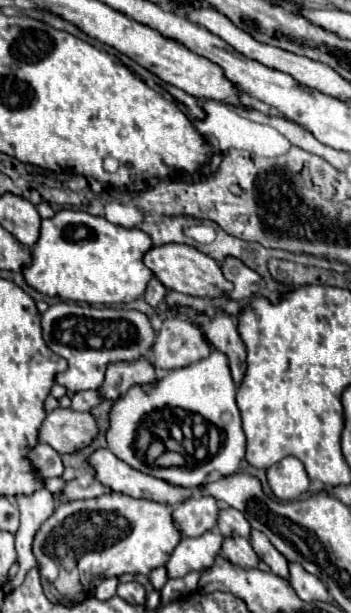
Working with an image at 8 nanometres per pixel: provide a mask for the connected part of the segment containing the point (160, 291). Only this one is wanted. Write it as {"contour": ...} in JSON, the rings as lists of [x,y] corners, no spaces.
{"contour":[[[152,278],[152,282],[148,284],[148,290],[144,294],[144,300],[156,308],[166,302],[166,294],[168,294],[168,288],[158,278]]]}

